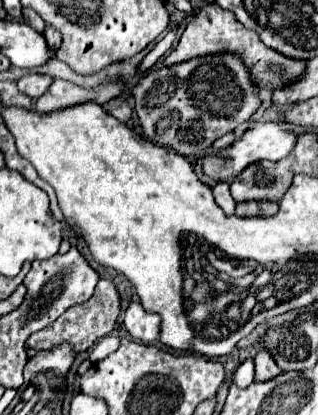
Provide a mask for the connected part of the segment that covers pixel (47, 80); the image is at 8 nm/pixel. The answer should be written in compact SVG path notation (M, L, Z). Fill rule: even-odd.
M26 74L18 80L18 90L26 96L30 96L32 100L38 100L54 82L52 76L40 76L40 74Z

